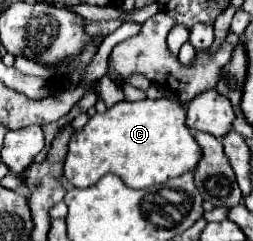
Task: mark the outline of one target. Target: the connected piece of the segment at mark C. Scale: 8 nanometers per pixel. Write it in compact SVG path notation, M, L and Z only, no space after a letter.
M174 94L158 100L124 100L104 114L94 114L68 142L64 178L76 188L86 188L112 172L130 188L148 188L194 170L202 152L194 144L184 116L186 112Z

